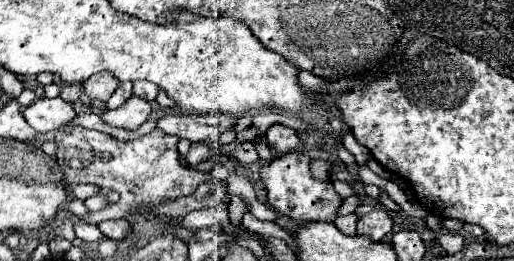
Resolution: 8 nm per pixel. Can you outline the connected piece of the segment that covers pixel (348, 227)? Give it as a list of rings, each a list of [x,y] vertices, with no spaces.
[[[347,214],[347,216],[337,216],[333,224],[335,224],[343,234],[355,236],[355,222],[357,222],[357,216],[355,216],[355,214]]]

